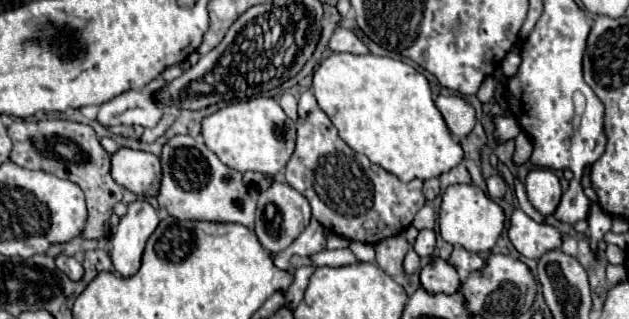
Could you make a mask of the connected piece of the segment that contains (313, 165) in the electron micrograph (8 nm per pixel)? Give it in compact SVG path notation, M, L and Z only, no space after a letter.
M321 108L309 112L307 116L297 118L297 148L287 164L285 180L291 188L301 192L309 200L313 218L317 218L329 232L335 232L347 240L357 240L365 244L377 244L383 238L405 232L411 226L415 214L425 204L425 196L421 192L421 186L423 186L421 180L401 182L397 176L389 174L381 166L371 164L367 156L351 150L339 138L337 128Z

